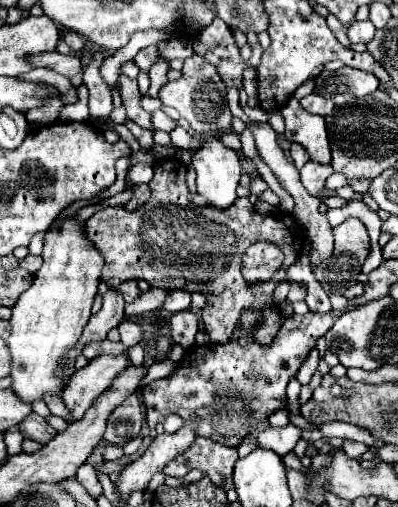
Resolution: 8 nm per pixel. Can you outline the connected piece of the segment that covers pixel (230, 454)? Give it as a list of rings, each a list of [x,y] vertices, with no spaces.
[[[195,438],[195,442],[179,456],[175,456],[167,466],[163,466],[165,476],[173,476],[183,480],[187,472],[193,468],[201,470],[209,480],[229,490],[233,488],[233,466],[237,462],[237,450],[229,446],[219,446],[219,442],[211,442],[207,438]]]

